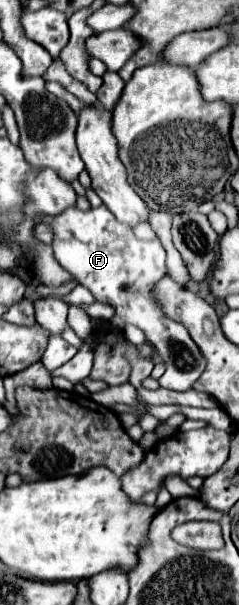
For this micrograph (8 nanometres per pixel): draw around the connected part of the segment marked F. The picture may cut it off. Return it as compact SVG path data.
M104 205L86 213L78 207L70 207L58 215L38 215L36 221L46 223L52 229L52 251L56 261L72 277L76 277L80 285L90 289L96 301L108 303L116 309L116 315L110 319L110 323L118 329L124 329L126 323L132 323L144 331L146 341L154 345L156 353L166 363L166 373L160 377L160 385L170 389L194 387L206 369L206 359L188 331L180 323L166 319L158 303L152 299L156 281L168 271L162 243L158 239L136 239L134 231L124 223L118 223L118 219L114 219Z

